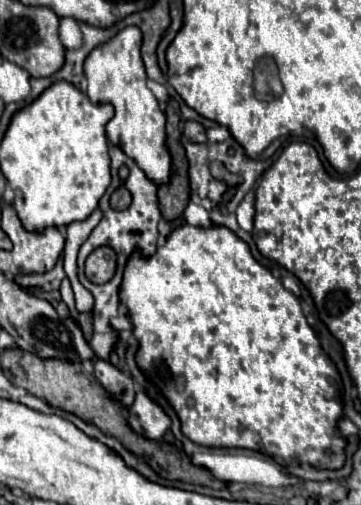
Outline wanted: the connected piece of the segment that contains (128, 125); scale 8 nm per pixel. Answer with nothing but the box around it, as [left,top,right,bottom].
[84,27,170,185]

